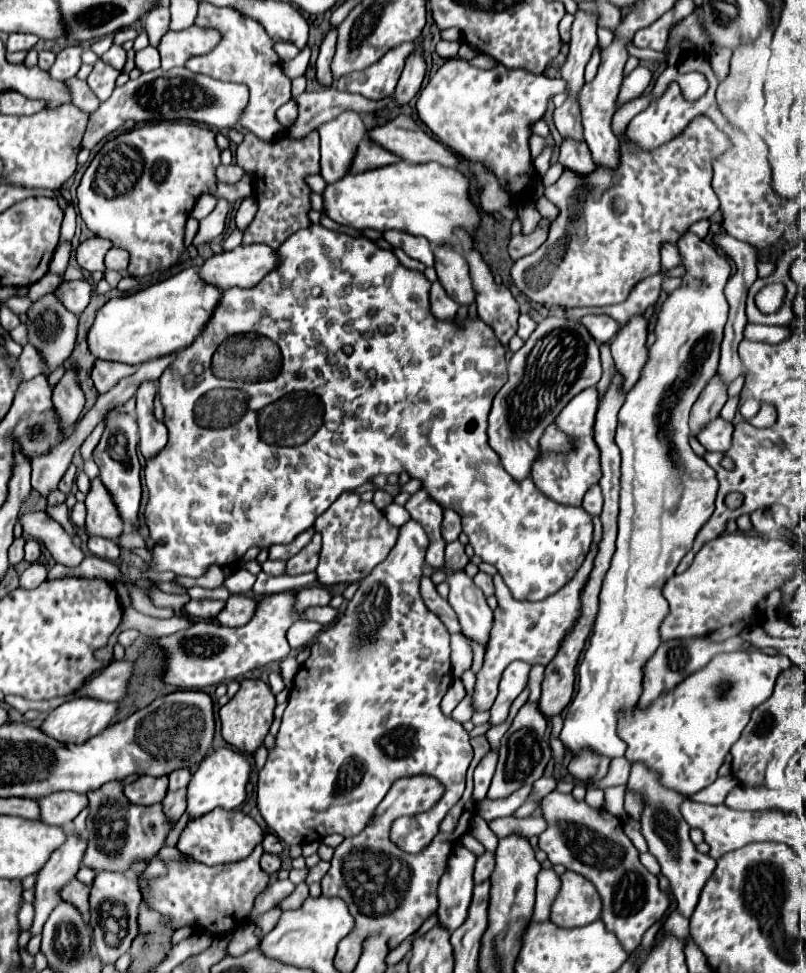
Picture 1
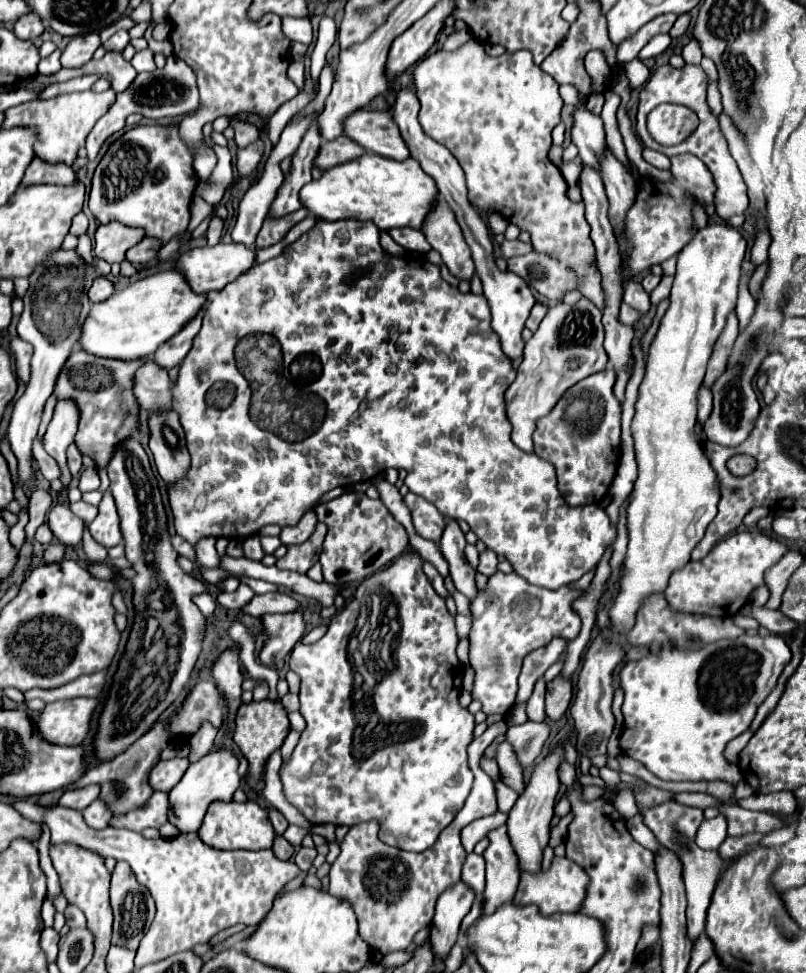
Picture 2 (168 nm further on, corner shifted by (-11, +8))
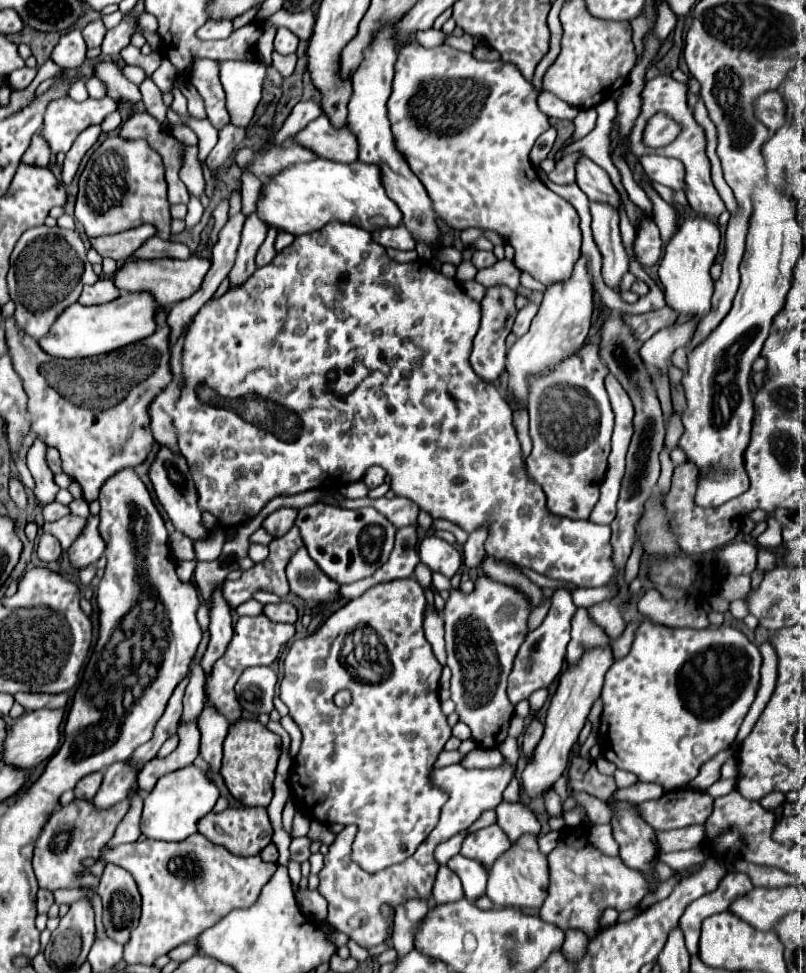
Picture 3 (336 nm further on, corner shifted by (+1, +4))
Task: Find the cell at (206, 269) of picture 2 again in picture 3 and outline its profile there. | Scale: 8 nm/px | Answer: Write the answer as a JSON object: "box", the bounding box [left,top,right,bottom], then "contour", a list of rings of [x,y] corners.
{"box":[114,255,212,307],"contour":[[[192,255],[188,259],[162,257],[162,259],[150,259],[150,261],[128,261],[122,265],[122,269],[118,269],[114,283],[122,291],[148,291],[156,297],[160,307],[170,307],[172,303],[188,299],[198,291],[210,265],[212,265],[210,259],[198,257],[198,255]]]}

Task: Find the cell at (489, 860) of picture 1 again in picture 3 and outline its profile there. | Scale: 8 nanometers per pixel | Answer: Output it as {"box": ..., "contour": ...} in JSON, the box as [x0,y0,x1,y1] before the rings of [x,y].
{"box":[432,865,464,903],"contour":[[[442,865],[438,869],[438,877],[432,889],[432,899],[436,903],[452,903],[452,901],[460,901],[464,899],[464,889],[460,879],[456,877],[456,873],[452,873],[448,869],[448,865]]]}

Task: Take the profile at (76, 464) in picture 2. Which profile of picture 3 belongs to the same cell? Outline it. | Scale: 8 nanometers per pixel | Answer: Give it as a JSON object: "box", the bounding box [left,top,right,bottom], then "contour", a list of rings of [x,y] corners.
{"box":[46,447,62,475],"contour":[[[50,447],[50,449],[48,449],[46,459],[48,459],[48,465],[50,465],[50,469],[52,469],[52,473],[54,473],[54,475],[62,473],[62,461],[60,461],[60,455],[58,455],[58,451],[56,451],[54,447]]]}

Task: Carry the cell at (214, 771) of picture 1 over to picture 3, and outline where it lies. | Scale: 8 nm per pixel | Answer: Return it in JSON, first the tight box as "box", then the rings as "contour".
{"box":[140,765,220,841],"contour":[[[188,765],[184,769],[172,771],[168,775],[160,777],[156,787],[146,795],[140,829],[148,839],[184,841],[186,837],[196,833],[198,819],[212,811],[218,797],[220,797],[218,787],[198,767]]]}

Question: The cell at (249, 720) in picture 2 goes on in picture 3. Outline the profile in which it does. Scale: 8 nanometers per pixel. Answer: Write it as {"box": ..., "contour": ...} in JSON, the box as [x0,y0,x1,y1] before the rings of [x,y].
{"box":[220,719,280,807],"contour":[[[238,719],[236,723],[232,723],[224,741],[224,759],[220,769],[232,797],[246,807],[268,807],[272,801],[272,779],[280,753],[280,735],[268,731],[262,723],[252,719]]]}

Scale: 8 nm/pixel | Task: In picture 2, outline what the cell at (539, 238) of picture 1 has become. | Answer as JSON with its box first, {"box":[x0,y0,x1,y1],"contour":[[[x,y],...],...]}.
{"box":[500,241,532,259],"contour":[[[504,241],[500,245],[500,253],[504,259],[510,259],[510,257],[516,257],[516,255],[526,255],[532,251],[532,245],[528,243],[522,243],[522,241]]]}

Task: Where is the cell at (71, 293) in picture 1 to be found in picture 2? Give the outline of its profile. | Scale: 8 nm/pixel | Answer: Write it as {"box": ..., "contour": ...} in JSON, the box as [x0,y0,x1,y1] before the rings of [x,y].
{"box":[88,277,114,303],"contour":[[[100,277],[100,279],[96,279],[96,281],[94,281],[94,285],[92,285],[92,289],[90,289],[88,297],[90,297],[90,301],[92,301],[92,303],[98,303],[98,301],[108,299],[112,293],[114,293],[114,283],[112,283],[112,281],[108,281],[106,277]]]}

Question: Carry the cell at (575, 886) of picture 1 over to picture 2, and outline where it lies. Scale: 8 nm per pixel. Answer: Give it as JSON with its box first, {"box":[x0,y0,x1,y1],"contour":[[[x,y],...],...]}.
{"box":[512,857,588,915],"contour":[[[556,857],[552,859],[552,865],[548,871],[540,869],[536,873],[524,873],[520,875],[520,885],[516,889],[516,897],[512,903],[516,905],[538,905],[544,915],[552,913],[576,913],[586,897],[586,885],[588,885],[588,875],[580,865],[566,857]]]}

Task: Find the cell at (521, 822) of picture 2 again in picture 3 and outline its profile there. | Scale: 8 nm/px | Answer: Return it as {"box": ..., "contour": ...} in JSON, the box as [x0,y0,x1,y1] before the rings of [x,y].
{"box":[522,649,614,799],"contour":[[[592,649],[592,651],[584,653],[584,659],[580,659],[580,663],[576,667],[572,667],[572,669],[568,667],[562,673],[558,691],[552,697],[550,709],[548,709],[548,715],[544,721],[544,735],[542,735],[540,743],[536,745],[532,759],[528,759],[526,769],[522,771],[522,789],[530,799],[544,797],[544,791],[550,789],[556,783],[556,779],[568,769],[570,753],[572,753],[572,749],[578,741],[578,735],[586,723],[592,703],[600,697],[606,669],[612,663],[614,663],[614,659],[612,659],[610,649]]]}

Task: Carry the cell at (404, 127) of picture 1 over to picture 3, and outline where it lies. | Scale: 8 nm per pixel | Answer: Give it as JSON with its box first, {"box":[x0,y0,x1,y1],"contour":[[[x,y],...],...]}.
{"box":[296,113,358,163],"contour":[[[324,113],[316,121],[312,121],[306,129],[302,129],[296,135],[296,141],[312,149],[320,157],[344,163],[352,163],[358,159],[356,135],[350,131],[348,125],[336,129]]]}

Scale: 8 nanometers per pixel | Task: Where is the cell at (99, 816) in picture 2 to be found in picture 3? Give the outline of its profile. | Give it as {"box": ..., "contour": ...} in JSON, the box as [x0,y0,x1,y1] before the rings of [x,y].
{"box":[92,761,136,811],"contour":[[[124,761],[112,765],[110,769],[104,771],[102,785],[100,785],[98,793],[92,799],[92,805],[98,811],[110,809],[112,805],[120,803],[128,795],[128,789],[134,783],[136,783],[136,771],[130,765],[126,765]]]}

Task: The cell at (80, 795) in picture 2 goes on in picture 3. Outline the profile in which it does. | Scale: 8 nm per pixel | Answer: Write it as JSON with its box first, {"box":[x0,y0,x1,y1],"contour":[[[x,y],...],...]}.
{"box":[74,773,102,801],"contour":[[[92,773],[84,779],[80,779],[80,783],[74,787],[74,797],[90,801],[96,795],[96,789],[100,787],[100,781],[102,781],[102,773]]]}

